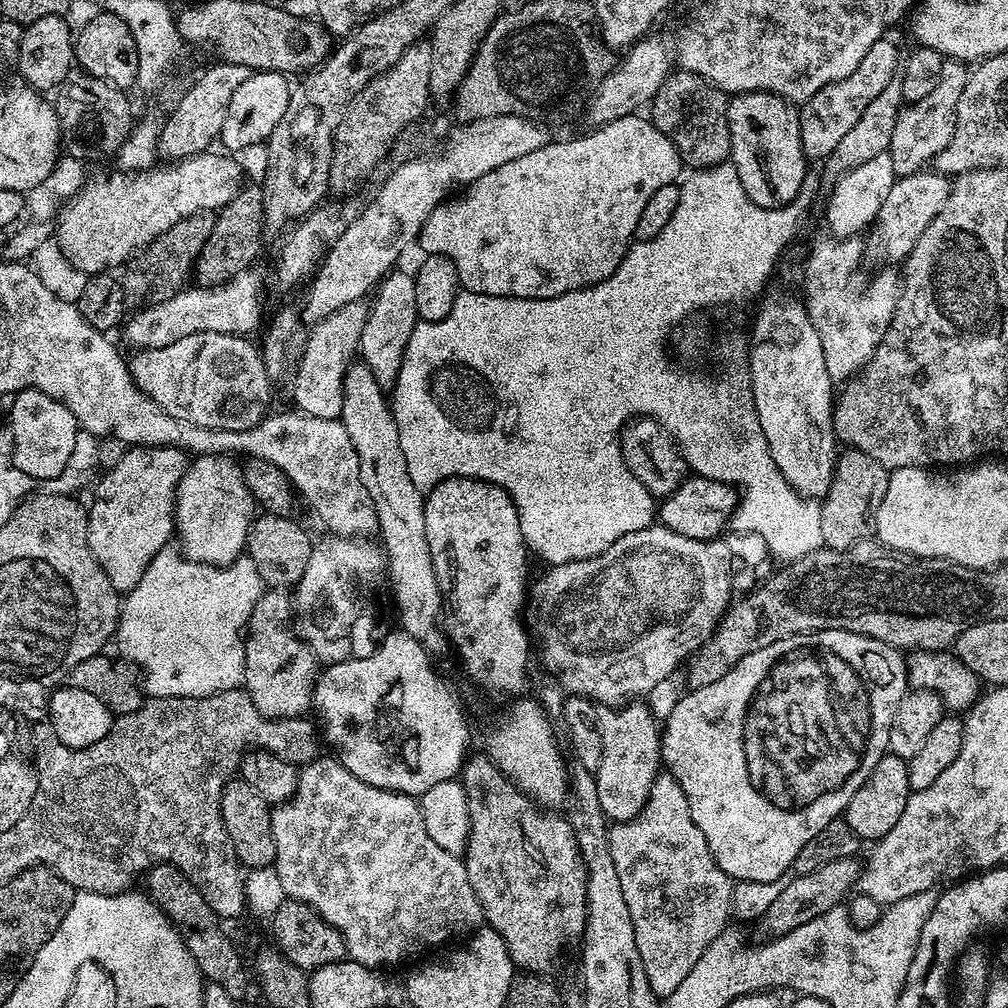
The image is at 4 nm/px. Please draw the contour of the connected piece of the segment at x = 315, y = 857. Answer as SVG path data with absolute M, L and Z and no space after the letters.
M317 755L316 759L299 769L297 788L293 792L292 799L272 808L272 837L276 847L274 873L283 895L287 899L309 904L324 921L337 928L346 942L347 959L377 970L383 969L385 967L383 964L396 964L407 956L416 956L427 948L436 948L439 944L454 939L455 936L467 937L481 927L484 918L482 906L470 886L470 878L466 874L463 859L454 854L446 854L446 850L442 850L442 846L436 845L430 839L430 834L426 834L426 826L422 826L422 814L417 797L370 786L354 778L354 774L350 774L350 770L346 770L346 766L342 766L339 760L331 755L328 755L329 757L324 755Z

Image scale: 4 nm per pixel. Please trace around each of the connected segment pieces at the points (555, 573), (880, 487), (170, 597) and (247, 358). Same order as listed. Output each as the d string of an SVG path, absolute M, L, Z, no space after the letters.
M649 526L642 530L634 530L634 534L626 534L618 538L602 556L575 560L565 564L554 564L547 569L548 573L540 581L533 583L530 588L530 612L536 619L536 636L544 640L540 644L540 652L544 655L544 668L551 679L563 688L569 696L585 696L597 706L623 706L629 702L639 701L647 697L648 692L658 685L658 682L669 679L676 667L683 665L695 653L696 649L712 635L721 617L729 607L730 600L724 597L724 591L730 588L729 565L718 557L712 556L717 546L711 540L695 540L686 538L683 534L675 533L663 526Z
M848 448L837 455L830 490L819 505L825 548L846 550L873 535L876 511L880 500L886 498L889 475L889 469L883 468L870 458L870 454L862 454L857 448Z
M176 550L158 552L156 557L146 566L146 574L134 586L131 592L123 597L120 610L120 623L116 626L114 648L121 652L127 663L136 665L142 673L142 687L149 697L153 696L213 696L219 692L225 692L231 688L241 687L244 678L244 638L248 619L258 602L258 598L266 591L264 579L258 574L258 566L247 554L240 556L232 564L199 564L189 560L187 556Z
M203 332L180 338L168 346L139 349L131 357L129 368L137 386L152 401L162 406L171 417L206 429L224 429L241 432L252 429L261 423L267 415L270 402L272 381L265 369L261 349L243 336L230 335L226 332Z

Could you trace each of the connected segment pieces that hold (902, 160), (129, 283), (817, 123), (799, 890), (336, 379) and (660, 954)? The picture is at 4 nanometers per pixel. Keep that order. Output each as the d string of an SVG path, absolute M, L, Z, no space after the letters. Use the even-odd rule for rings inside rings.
M945 59L934 90L920 101L900 109L898 122L894 122L894 138L890 138L887 151L897 177L927 169L935 161L936 155L950 146L950 138L954 138L956 129L958 98L962 98L962 90L966 90L968 74L969 69L961 61Z
M204 211L178 222L172 229L166 230L152 244L144 248L123 269L124 302L129 309L139 310L150 304L160 304L169 300L185 287L184 279L191 277L196 260L202 254L202 246L216 225L216 216L211 211ZM129 267L129 268L128 268ZM128 268L128 269L127 269Z
M885 38L874 42L852 74L838 82L828 83L818 94L814 94L814 98L801 105L800 133L804 143L804 154L809 161L827 161L834 146L838 146L843 135L858 122L863 111L870 106L870 102L879 96L892 79L895 79L900 58L898 62L898 50L890 40Z
M856 856L838 858L838 862L829 862L822 870L814 870L814 874L793 875L789 879L786 890L774 898L770 908L760 917L758 924L768 931L769 937L781 936L790 930L798 930L798 926L806 926L814 918L826 914L830 910L841 907L848 896L848 891L855 889L860 883L862 864Z
M364 302L347 304L345 308L334 310L317 324L311 325L308 340L304 344L298 367L300 369L291 377L292 400L299 411L314 418L340 419L342 410L342 390L346 370L357 359L360 351L360 339L363 326L366 325L369 305Z
M657 775L653 785L650 786L649 797L646 798L646 804L642 806L641 812L630 821L613 823L608 829L608 838L610 857L613 859L614 869L621 882L622 895L630 912L630 922L633 923L634 940L637 942L639 957L642 958L642 967L646 972L650 989L659 998L674 994L674 990L678 990L682 978L686 978L686 974L690 974L690 970L694 970L694 962L698 962L698 958L702 958L706 946L710 946L710 942L714 942L714 938L718 938L718 934L722 934L722 930L729 927L730 917L733 915L732 889L734 881L731 876L726 875L722 866L718 866L718 862L714 862L714 854L710 854L710 846L706 846L706 838L702 838L702 830L698 830L698 826L694 826L694 818L690 818L690 806L686 802L686 796L682 794L682 786L678 786L678 782L673 776Z

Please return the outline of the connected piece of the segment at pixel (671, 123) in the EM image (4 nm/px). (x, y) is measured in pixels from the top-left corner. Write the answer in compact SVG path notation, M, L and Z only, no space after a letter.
M673 71L662 82L650 103L650 119L675 146L677 154L689 169L699 170L723 164L731 157L730 126L728 125L729 97L717 85L698 74Z

